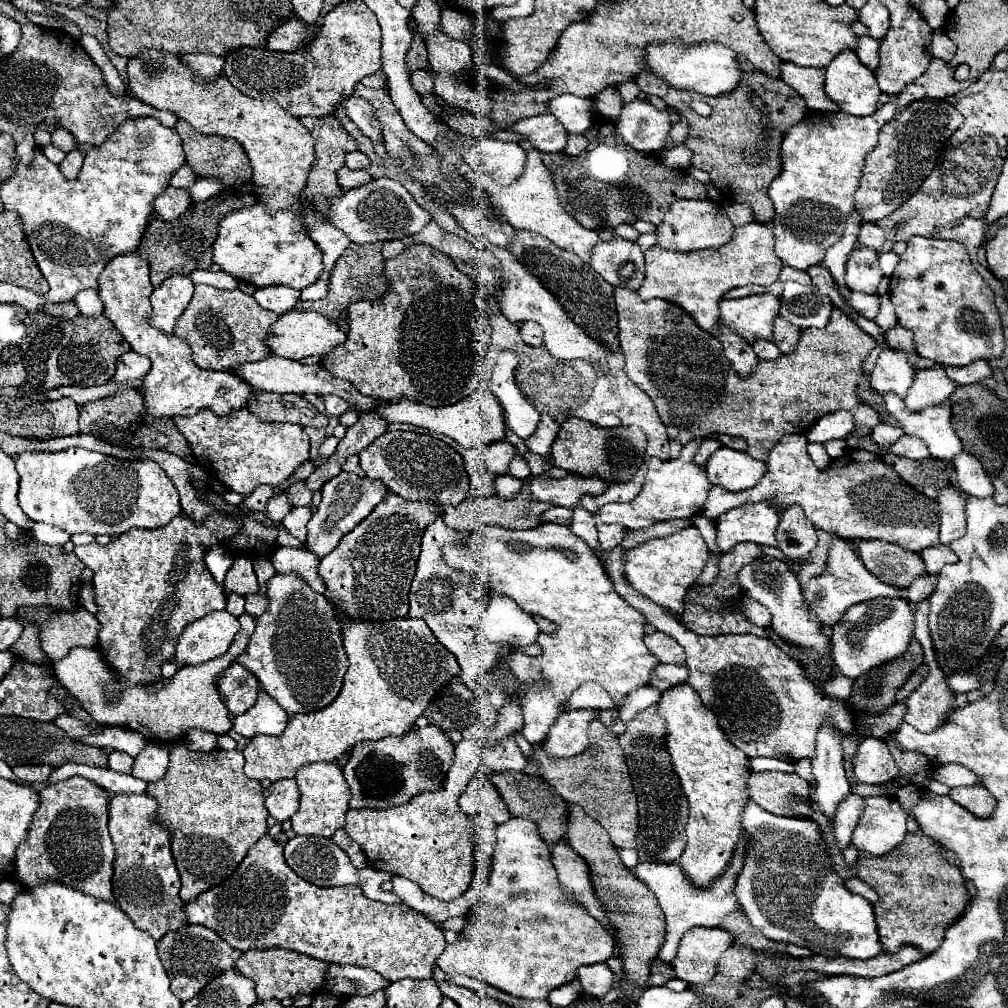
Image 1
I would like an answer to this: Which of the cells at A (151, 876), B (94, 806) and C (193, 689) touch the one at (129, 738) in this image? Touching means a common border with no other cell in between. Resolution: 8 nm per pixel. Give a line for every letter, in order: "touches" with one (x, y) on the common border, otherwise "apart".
A: apart
B: apart
C: touches (129, 728)

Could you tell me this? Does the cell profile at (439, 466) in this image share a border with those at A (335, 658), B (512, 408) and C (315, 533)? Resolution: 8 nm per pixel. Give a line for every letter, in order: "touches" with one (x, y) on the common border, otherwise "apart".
A: apart
B: apart
C: touches (379, 480)

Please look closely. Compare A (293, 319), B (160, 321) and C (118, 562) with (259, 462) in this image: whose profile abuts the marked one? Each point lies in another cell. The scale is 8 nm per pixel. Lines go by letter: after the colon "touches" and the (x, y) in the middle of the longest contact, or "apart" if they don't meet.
A: apart
B: apart
C: touches (263, 484)

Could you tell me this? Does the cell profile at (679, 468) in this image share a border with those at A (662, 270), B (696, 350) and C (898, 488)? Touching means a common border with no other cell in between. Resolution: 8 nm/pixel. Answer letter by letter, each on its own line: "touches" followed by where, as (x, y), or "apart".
A: apart
B: touches (692, 440)
C: touches (706, 499)

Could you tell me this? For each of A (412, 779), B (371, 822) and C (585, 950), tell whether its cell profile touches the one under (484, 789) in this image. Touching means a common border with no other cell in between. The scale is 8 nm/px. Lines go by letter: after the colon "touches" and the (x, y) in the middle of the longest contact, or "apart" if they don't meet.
A: apart
B: touches (459, 803)
C: touches (505, 821)

